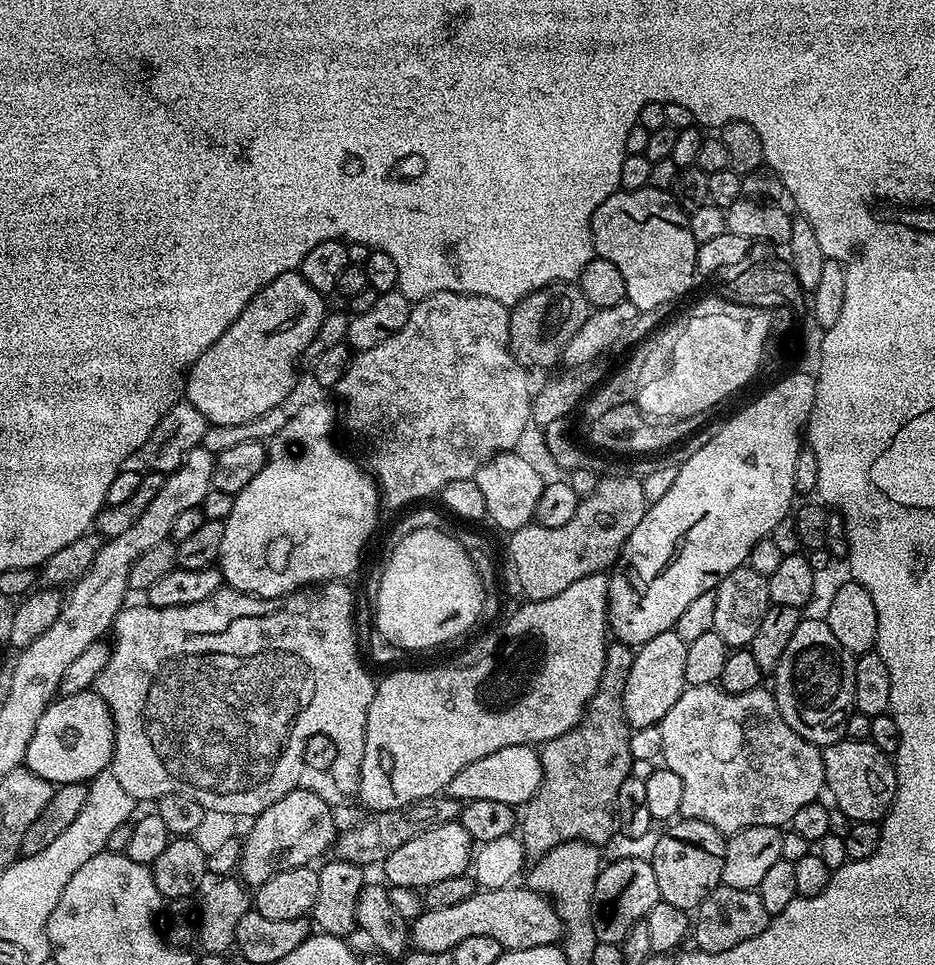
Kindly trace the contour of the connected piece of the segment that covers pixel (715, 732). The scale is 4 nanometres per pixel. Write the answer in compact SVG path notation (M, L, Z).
M707 684L697 688L685 687L683 694L678 698L678 702L674 702L674 706L670 706L670 710L666 710L666 718L662 718L659 723L662 734L660 755L663 767L674 770L674 774L678 774L678 778L682 778L680 816L683 819L710 822L710 826L714 826L719 832L725 834L731 834L750 826L774 826L775 828L780 828L781 826L791 825L794 814L801 806L817 803L821 799L826 788L823 751L817 745L806 742L806 738L802 738L802 734L798 734L794 730L790 730L790 726L786 726L786 718L782 718L782 714L778 710L775 695L771 691L764 691L763 687L759 687L750 690L746 694L730 694L729 692L723 692L716 684Z

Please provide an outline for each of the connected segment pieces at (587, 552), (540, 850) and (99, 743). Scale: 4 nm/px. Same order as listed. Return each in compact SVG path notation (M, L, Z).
M604 476L598 480L596 489L581 499L574 518L566 526L542 526L533 522L511 532L507 537L508 560L524 591L523 599L554 598L554 594L562 594L566 586L578 582L578 578L595 572L607 573L615 565L634 526L642 522L648 505L637 477Z
M619 642L609 643L608 649L606 650L606 662L600 675L600 688L592 695L592 700L588 703L588 710L585 712L583 720L566 734L562 734L553 740L547 740L539 749L540 761L544 767L544 777L538 786L538 790L528 799L527 804L523 805L522 819L518 824L518 837L524 845L525 853L529 857L539 858L545 856L554 846L565 844L567 840L585 840L588 844L604 846L604 843L611 838L612 828L614 832L614 809L616 807L616 799L618 798L618 786L622 786L624 779L631 773L633 762L630 754L630 725L627 718L624 717L624 707L622 706L622 694L626 690L626 677L630 674L633 655L633 649L629 645Z
M96 691L60 696L49 704L42 718L38 718L24 764L34 774L51 780L53 785L82 784L111 765L115 741L116 723Z

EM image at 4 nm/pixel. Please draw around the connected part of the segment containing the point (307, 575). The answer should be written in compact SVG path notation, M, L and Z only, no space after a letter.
M304 404L297 412L293 411L288 417L286 426L278 430L278 434L272 437L267 445L268 460L258 470L258 475L241 492L232 497L234 510L223 520L222 530L222 550L218 567L223 583L232 588L235 592L245 592L247 596L257 596L263 600L278 600L289 596L291 592L296 592L299 588L306 588L313 584L323 584L325 582L340 582L348 576L360 564L360 551L364 548L364 543L372 536L372 531L376 528L376 511L382 508L382 497L379 488L376 487L375 479L367 471L364 472L348 456L343 456L336 449L336 444L332 441L332 427L338 424L338 412L328 404Z

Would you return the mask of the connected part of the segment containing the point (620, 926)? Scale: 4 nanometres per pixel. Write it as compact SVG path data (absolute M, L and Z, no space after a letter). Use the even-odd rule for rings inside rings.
M624 856L613 864L605 863L598 874L592 899L594 934L601 944L620 944L630 934L630 926L641 923L655 904L661 903L658 878L654 878L651 859Z

